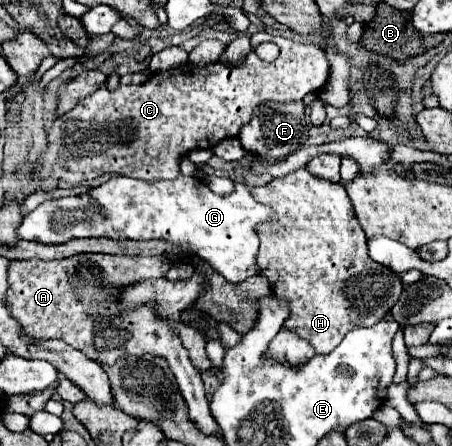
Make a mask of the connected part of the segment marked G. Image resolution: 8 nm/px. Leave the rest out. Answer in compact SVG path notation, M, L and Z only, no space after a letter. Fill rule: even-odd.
M245 164L235 166L235 190L227 196L217 196L209 190L209 186L201 180L195 180L191 176L177 176L175 180L137 180L129 176L115 176L109 182L93 188L87 194L77 196L65 196L59 200L47 200L41 206L37 206L33 212L29 212L19 230L17 236L21 240L35 240L41 244L63 244L73 238L111 238L111 240L163 240L173 244L175 248L189 252L191 256L199 256L201 260L207 260L207 264L219 272L225 280L237 284L249 278L249 272L255 270L255 258L259 250L259 236L257 226L263 222L269 222L275 214L273 208L267 204L257 202L249 186L245 184L245 174L251 168Z

